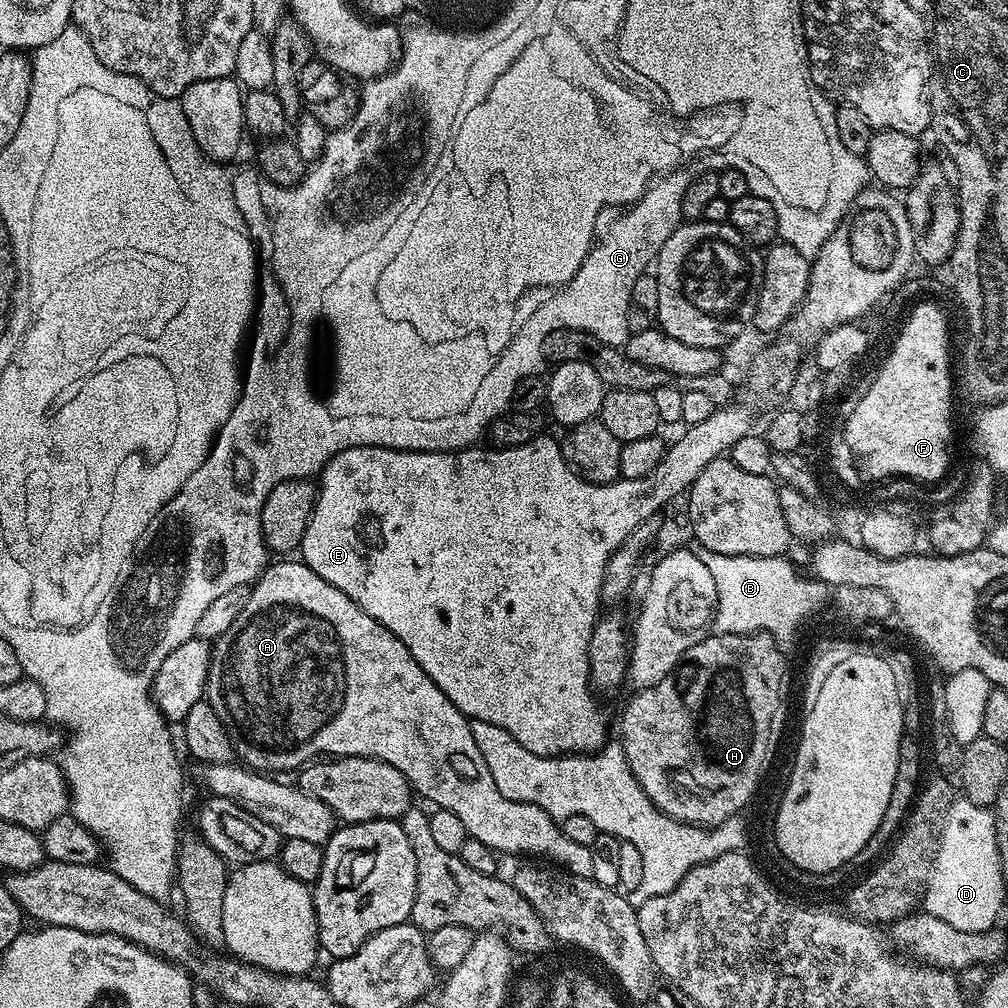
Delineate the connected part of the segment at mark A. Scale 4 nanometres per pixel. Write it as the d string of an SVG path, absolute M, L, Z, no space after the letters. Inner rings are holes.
M284 558L281 559L284 560L281 564L272 562L265 567L255 583L251 585L246 606L242 606L242 614L238 614L238 618L234 618L230 630L226 630L226 634L218 641L220 688L224 691L222 712L226 717L228 738L239 763L265 774L284 774L280 772L288 772L291 768L299 770L317 758L365 756L381 760L394 766L394 770L398 770L407 778L408 785L412 787L413 793L417 797L425 796L432 806L450 810L450 814L458 814L462 826L466 826L468 835L478 838L478 842L486 842L486 846L490 846L493 852L497 854L509 852L512 856L545 856L548 859L545 861L562 866L563 871L570 875L591 877L591 848L578 846L578 842L570 842L570 838L566 838L559 823L553 820L550 814L546 814L546 810L533 804L514 802L510 798L502 798L502 794L498 794L498 786L494 786L494 778L490 778L490 769L486 766L486 762L482 762L482 754L478 751L477 744L474 743L474 734L470 734L468 717L456 709L454 702L450 702L450 698L446 698L446 694L442 694L442 690L438 690L438 686L426 674L426 670L422 670L422 666L418 666L418 662L414 662L410 650L406 650L406 646L398 637L390 634L390 630L386 630L386 626L382 626L382 622L370 618L370 614L366 614L366 610L362 610L362 606L355 604L349 596L342 594L342 590L338 590L338 586L330 586L330 582L326 582L326 578L318 578L318 574L314 574L314 570L310 570L308 564L299 559L296 559L297 561L292 559L296 558Z

